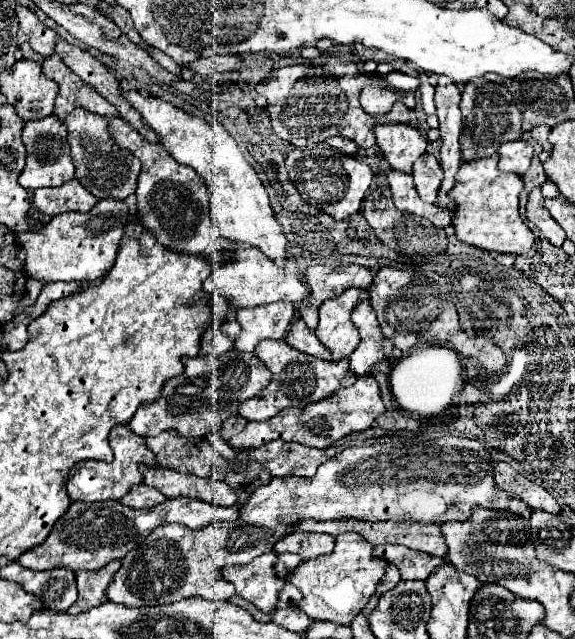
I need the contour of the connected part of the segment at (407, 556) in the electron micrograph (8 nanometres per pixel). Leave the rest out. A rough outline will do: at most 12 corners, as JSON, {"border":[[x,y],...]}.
{"border":[[379,545],[373,555],[393,563],[405,581],[427,581],[443,563],[399,545]]}

